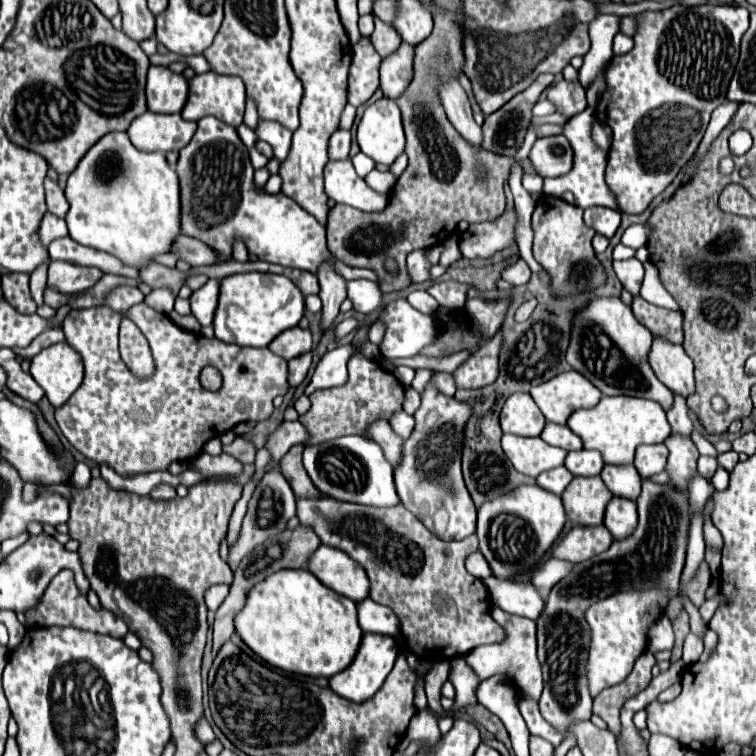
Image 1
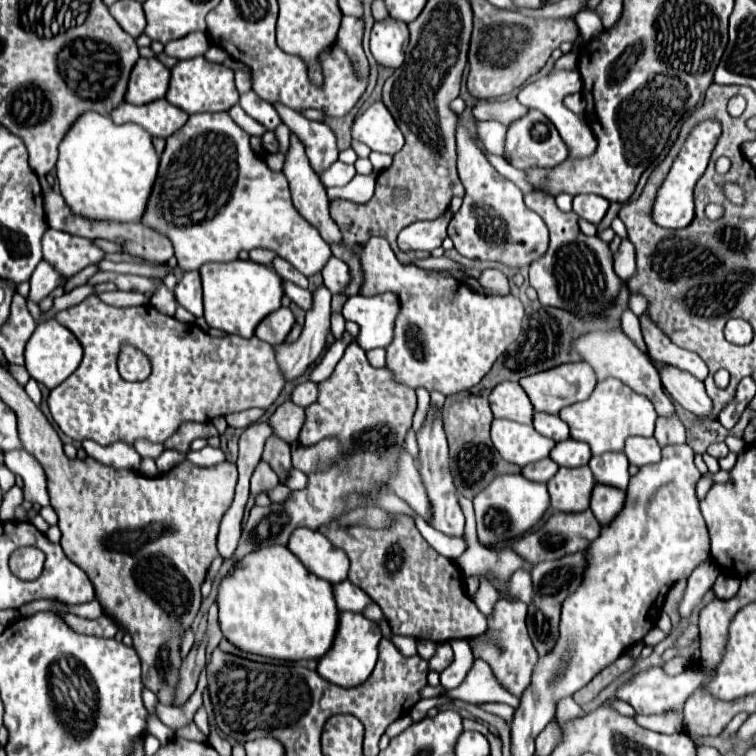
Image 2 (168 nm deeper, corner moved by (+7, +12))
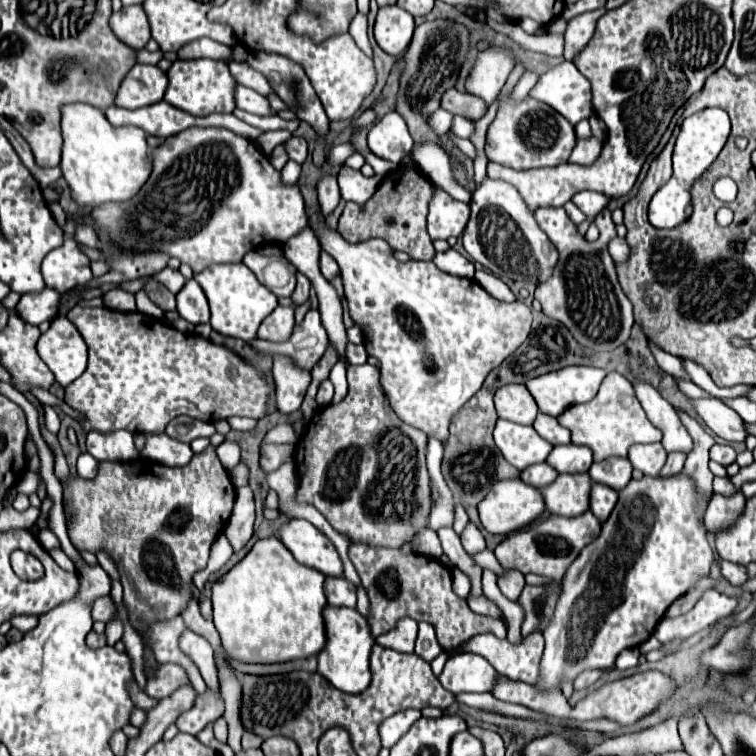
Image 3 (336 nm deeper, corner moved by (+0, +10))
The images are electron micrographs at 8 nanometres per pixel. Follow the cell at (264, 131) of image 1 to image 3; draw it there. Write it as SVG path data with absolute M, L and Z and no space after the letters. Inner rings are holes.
M236 86L236 106L250 112L250 114L258 114L258 116L276 114L270 108L268 98L262 98L256 90L250 90L250 88L244 88L244 86Z

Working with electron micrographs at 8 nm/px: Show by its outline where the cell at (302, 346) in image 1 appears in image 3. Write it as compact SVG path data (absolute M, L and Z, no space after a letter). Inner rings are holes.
M278 306L258 328L258 338L270 342L286 342L294 330L294 308Z

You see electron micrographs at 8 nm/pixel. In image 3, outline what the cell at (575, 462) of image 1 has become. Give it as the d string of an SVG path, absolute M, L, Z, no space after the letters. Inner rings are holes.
M554 446L554 450L548 456L550 466L554 466L560 474L562 472L588 472L592 466L592 450L588 446Z

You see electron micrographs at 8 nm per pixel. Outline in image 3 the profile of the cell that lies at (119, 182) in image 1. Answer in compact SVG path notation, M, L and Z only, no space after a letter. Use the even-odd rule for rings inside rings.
M70 104L62 108L62 176L72 198L80 206L102 206L108 202L132 200L152 174L152 148L146 144L146 132L138 126L114 128L102 110L88 104Z

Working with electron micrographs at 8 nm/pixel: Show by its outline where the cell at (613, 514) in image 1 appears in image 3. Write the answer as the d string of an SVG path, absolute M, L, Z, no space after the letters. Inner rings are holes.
M592 484L592 494L590 494L590 510L592 514L600 520L606 522L606 518L610 516L610 512L614 510L618 502L618 492L610 490L604 484Z

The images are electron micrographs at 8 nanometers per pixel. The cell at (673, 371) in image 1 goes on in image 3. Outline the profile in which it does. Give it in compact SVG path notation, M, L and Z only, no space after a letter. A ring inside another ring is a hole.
M690 398L692 408L704 420L704 424L728 442L740 442L748 434L742 418L718 398Z

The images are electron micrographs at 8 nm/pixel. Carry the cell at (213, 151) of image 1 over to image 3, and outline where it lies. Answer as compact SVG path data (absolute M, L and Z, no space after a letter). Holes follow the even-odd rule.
M200 126L188 128L188 130L184 130L184 132L176 134L176 136L166 138L164 144L154 150L154 170L150 174L146 186L142 186L142 194L138 194L138 198L134 198L134 202L126 202L126 206L102 206L102 210L92 210L92 214L94 214L94 218L98 218L98 222L102 222L102 226L106 226L108 234L124 250L160 250L160 252L166 252L166 254L178 258L180 262L188 264L194 270L194 274L202 272L204 268L208 268L212 264L242 262L246 252L256 250L266 242L286 244L292 236L300 234L308 226L308 216L306 216L306 210L304 210L304 198L302 198L302 192L300 192L298 184L284 184L280 172L254 146L254 142L250 142L244 136L238 136L238 134L234 134L234 132L226 130L226 128L200 128Z

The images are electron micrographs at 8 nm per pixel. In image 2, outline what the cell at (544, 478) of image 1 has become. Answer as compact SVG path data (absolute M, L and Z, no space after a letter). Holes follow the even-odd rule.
M543 458L535 464L527 464L521 468L521 474L527 478L527 480L533 480L533 482L547 482L555 472L559 470L559 466L549 460L549 458Z

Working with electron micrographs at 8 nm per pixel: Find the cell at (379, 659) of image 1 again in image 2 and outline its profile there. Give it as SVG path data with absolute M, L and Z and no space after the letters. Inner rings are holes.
M339 612L339 632L335 634L335 644L331 644L329 652L319 658L317 672L331 684L343 688L353 688L363 684L377 662L379 640L381 640L381 630L373 620L367 620L363 614L355 612Z

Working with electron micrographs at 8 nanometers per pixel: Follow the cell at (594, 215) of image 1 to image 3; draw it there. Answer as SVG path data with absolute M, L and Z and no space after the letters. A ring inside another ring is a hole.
M584 190L582 194L576 194L576 196L572 198L572 202L588 216L588 220L594 220L594 218L608 206L610 200L608 200L604 194Z

